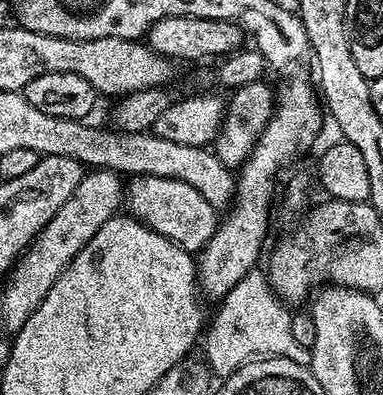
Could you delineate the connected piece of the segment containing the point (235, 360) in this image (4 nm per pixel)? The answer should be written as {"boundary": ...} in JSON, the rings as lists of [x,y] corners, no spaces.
{"boundary":[[[251,271],[221,298],[214,318],[209,318],[204,333],[206,354],[204,360],[215,378],[225,379],[232,376],[242,365],[264,357],[283,357],[292,363],[309,366],[310,350],[300,347],[292,336],[291,310],[280,300],[270,287],[269,276],[265,272]]]}

